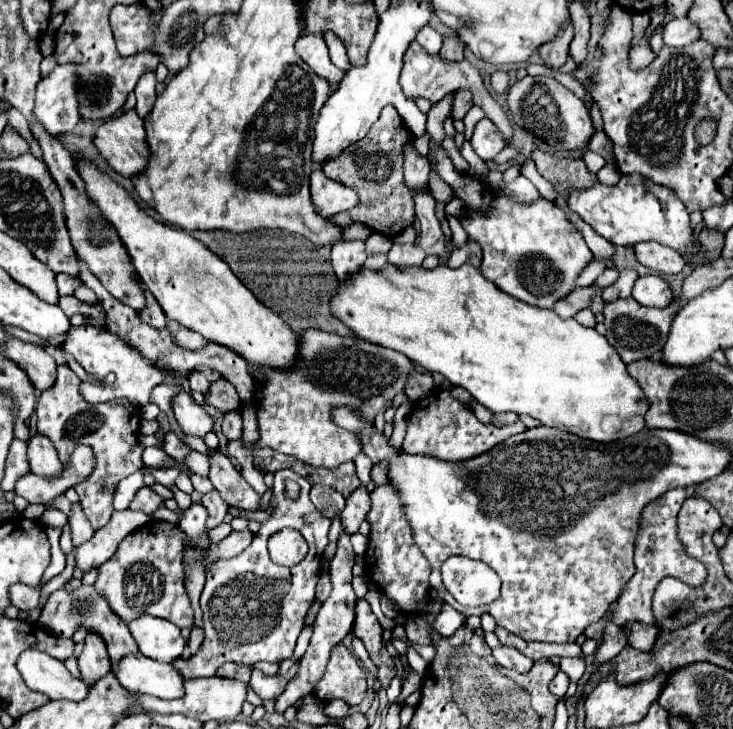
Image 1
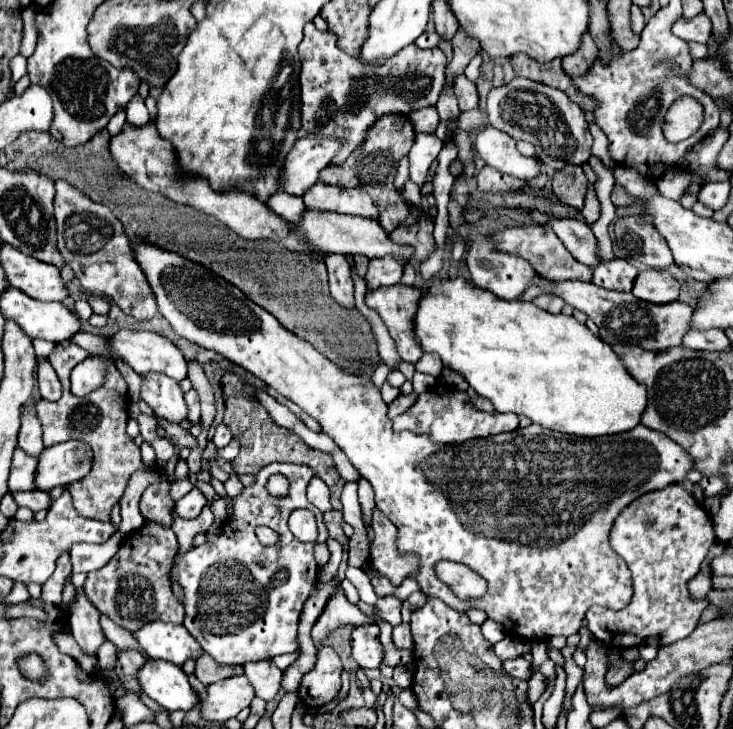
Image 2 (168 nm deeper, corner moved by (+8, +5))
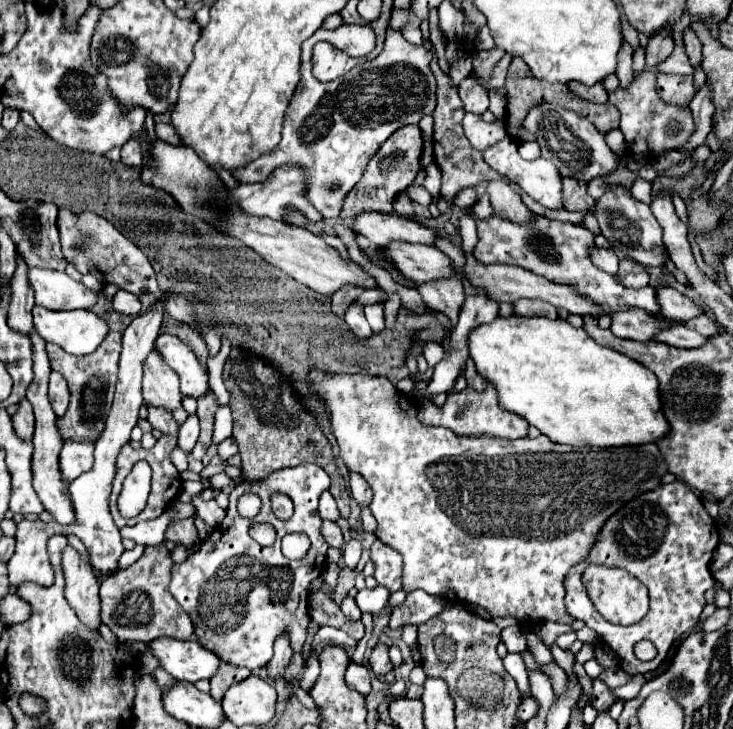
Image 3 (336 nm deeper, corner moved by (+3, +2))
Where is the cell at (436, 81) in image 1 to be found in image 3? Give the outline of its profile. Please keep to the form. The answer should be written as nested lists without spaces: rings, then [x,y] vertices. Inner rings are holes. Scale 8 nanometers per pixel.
[[[318,29],[308,41],[304,41],[302,45],[302,79],[296,87],[296,93],[290,101],[290,107],[286,111],[284,117],[284,129],[282,129],[282,141],[276,147],[274,153],[270,155],[262,155],[258,161],[236,169],[234,177],[240,183],[260,183],[266,181],[268,175],[284,165],[284,163],[296,163],[300,167],[306,169],[308,173],[308,199],[310,203],[324,215],[324,217],[338,217],[340,209],[342,209],[342,199],[344,195],[360,181],[362,171],[366,167],[366,163],[374,157],[374,153],[380,149],[380,145],[400,127],[410,125],[410,123],[418,123],[424,115],[432,113],[436,107],[436,79],[434,73],[430,69],[430,59],[434,57],[434,51],[428,47],[416,47],[412,43],[408,43],[402,33],[394,33],[392,29],[386,31],[386,45],[384,51],[370,63],[352,67],[352,71],[348,71],[344,77],[334,79],[334,81],[318,81],[312,73],[312,47],[318,41],[326,41],[330,31],[326,29]]]

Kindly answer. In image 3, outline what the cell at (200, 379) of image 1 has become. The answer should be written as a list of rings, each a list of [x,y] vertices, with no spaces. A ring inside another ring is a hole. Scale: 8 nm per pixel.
[[[192,413],[188,415],[186,423],[180,425],[180,435],[178,435],[178,447],[186,453],[192,451],[192,447],[196,445],[198,441],[198,415]]]

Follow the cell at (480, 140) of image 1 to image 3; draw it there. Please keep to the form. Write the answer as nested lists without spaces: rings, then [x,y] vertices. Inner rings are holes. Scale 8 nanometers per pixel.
[[[510,137],[490,145],[486,151],[484,151],[484,161],[494,169],[498,171],[506,181],[510,183],[516,183],[522,187],[522,191],[526,191],[534,201],[538,201],[540,205],[548,207],[548,209],[562,209],[562,191],[560,191],[560,173],[556,169],[556,165],[552,161],[546,161],[546,159],[534,159],[534,161],[524,161],[520,155],[518,155],[518,143]]]

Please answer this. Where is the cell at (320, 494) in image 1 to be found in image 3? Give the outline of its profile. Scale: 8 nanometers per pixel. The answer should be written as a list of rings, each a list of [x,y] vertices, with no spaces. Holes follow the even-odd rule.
[[[324,491],[320,495],[320,517],[322,519],[330,519],[330,521],[336,521],[340,517],[336,501],[334,501],[334,497],[332,497],[330,491]]]

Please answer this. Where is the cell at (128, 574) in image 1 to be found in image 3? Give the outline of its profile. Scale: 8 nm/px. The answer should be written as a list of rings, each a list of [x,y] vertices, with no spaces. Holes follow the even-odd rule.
[[[160,543],[154,547],[146,547],[142,557],[134,565],[124,571],[116,571],[100,583],[102,623],[108,625],[120,641],[148,643],[154,637],[164,635],[174,639],[188,639],[192,635],[192,621],[188,613],[168,591],[172,565],[174,561],[170,557],[170,551]]]

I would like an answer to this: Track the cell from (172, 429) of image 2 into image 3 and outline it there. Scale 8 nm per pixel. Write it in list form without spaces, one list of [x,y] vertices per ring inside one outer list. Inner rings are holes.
[[[148,407],[148,421],[154,429],[160,429],[164,435],[174,435],[178,437],[178,423],[174,421],[174,417],[166,411],[166,409],[154,409]]]

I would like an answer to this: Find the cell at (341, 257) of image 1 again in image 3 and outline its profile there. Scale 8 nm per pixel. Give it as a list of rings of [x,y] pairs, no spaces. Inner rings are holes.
[[[352,301],[352,303],[348,305],[348,309],[346,309],[346,313],[344,313],[344,321],[346,321],[346,325],[350,327],[350,331],[354,331],[358,337],[366,339],[366,337],[372,335],[372,329],[370,329],[366,317],[364,317],[364,307],[362,307],[360,303]]]

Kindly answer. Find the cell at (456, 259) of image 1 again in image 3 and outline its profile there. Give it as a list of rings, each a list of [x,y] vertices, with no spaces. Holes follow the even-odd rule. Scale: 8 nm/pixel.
[[[436,59],[430,63],[430,67],[432,67],[434,77],[438,81],[438,105],[432,115],[434,115],[434,157],[436,157],[436,163],[442,171],[442,191],[440,193],[448,205],[454,205],[454,197],[458,191],[468,189],[468,187],[476,187],[478,183],[483,181],[498,179],[498,173],[494,173],[484,163],[482,153],[476,151],[470,145],[470,141],[466,139],[464,129],[462,129],[462,119],[464,119],[466,111],[462,107],[462,101],[458,97],[456,87],[450,81],[450,77],[440,69]]]

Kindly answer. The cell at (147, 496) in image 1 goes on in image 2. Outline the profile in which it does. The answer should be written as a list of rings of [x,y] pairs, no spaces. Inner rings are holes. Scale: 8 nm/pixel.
[[[155,482],[151,484],[141,496],[141,514],[149,522],[157,522],[161,526],[173,524],[173,508],[175,502],[169,494],[169,482]]]

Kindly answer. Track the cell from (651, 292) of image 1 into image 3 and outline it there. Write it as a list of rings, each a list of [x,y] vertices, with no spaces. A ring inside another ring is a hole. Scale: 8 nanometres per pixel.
[[[656,287],[656,301],[668,319],[690,319],[702,315],[704,309],[672,287]]]

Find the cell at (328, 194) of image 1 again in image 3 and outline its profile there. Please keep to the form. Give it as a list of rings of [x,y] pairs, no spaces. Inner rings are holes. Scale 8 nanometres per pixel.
[[[360,211],[358,215],[354,215],[352,231],[358,239],[366,239],[356,241],[364,251],[368,247],[384,247],[390,239],[434,245],[434,239],[438,237],[438,231],[420,225],[410,217],[378,211]]]

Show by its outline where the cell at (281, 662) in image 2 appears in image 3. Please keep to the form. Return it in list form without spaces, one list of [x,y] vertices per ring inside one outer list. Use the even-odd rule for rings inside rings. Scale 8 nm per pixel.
[[[322,626],[313,638],[311,643],[312,648],[315,648],[323,640],[334,641],[334,643],[342,646],[356,647],[358,644],[358,641],[350,637],[346,632],[330,626]]]

